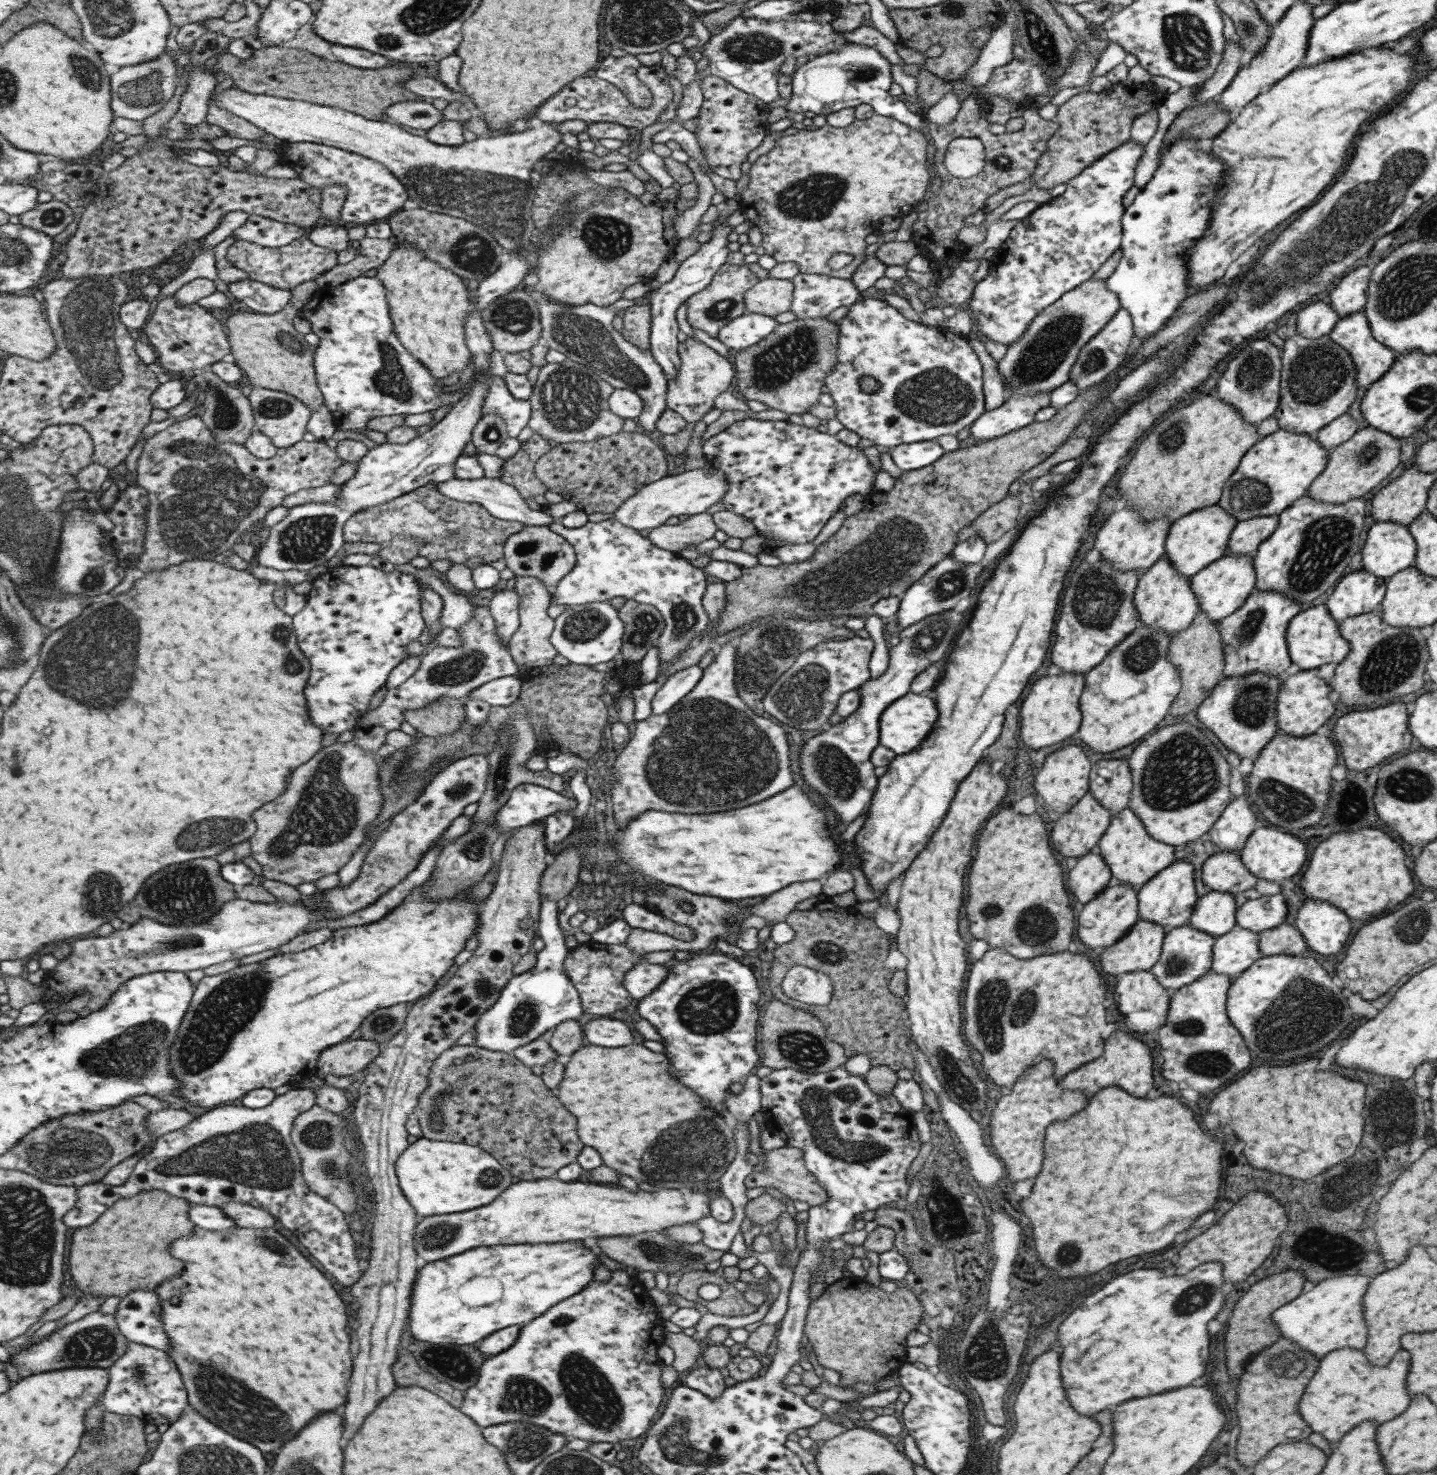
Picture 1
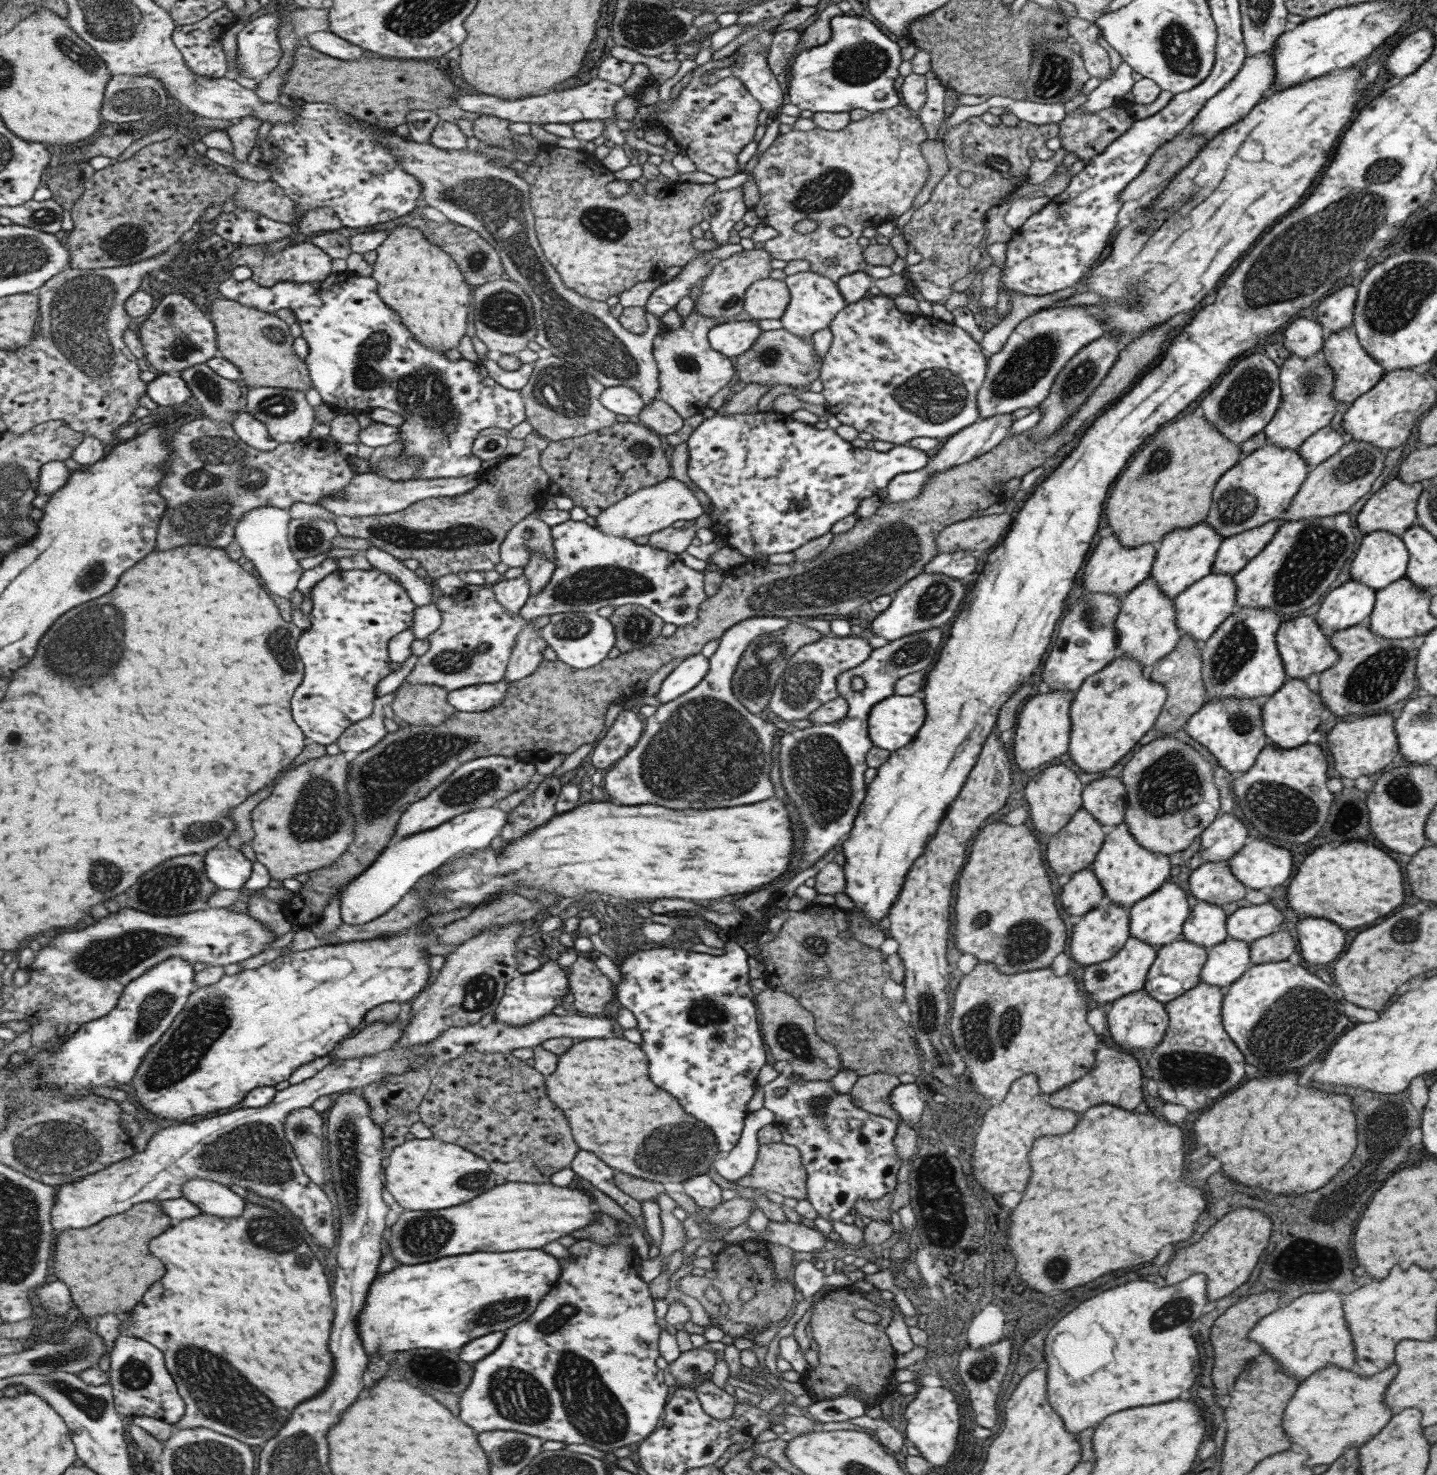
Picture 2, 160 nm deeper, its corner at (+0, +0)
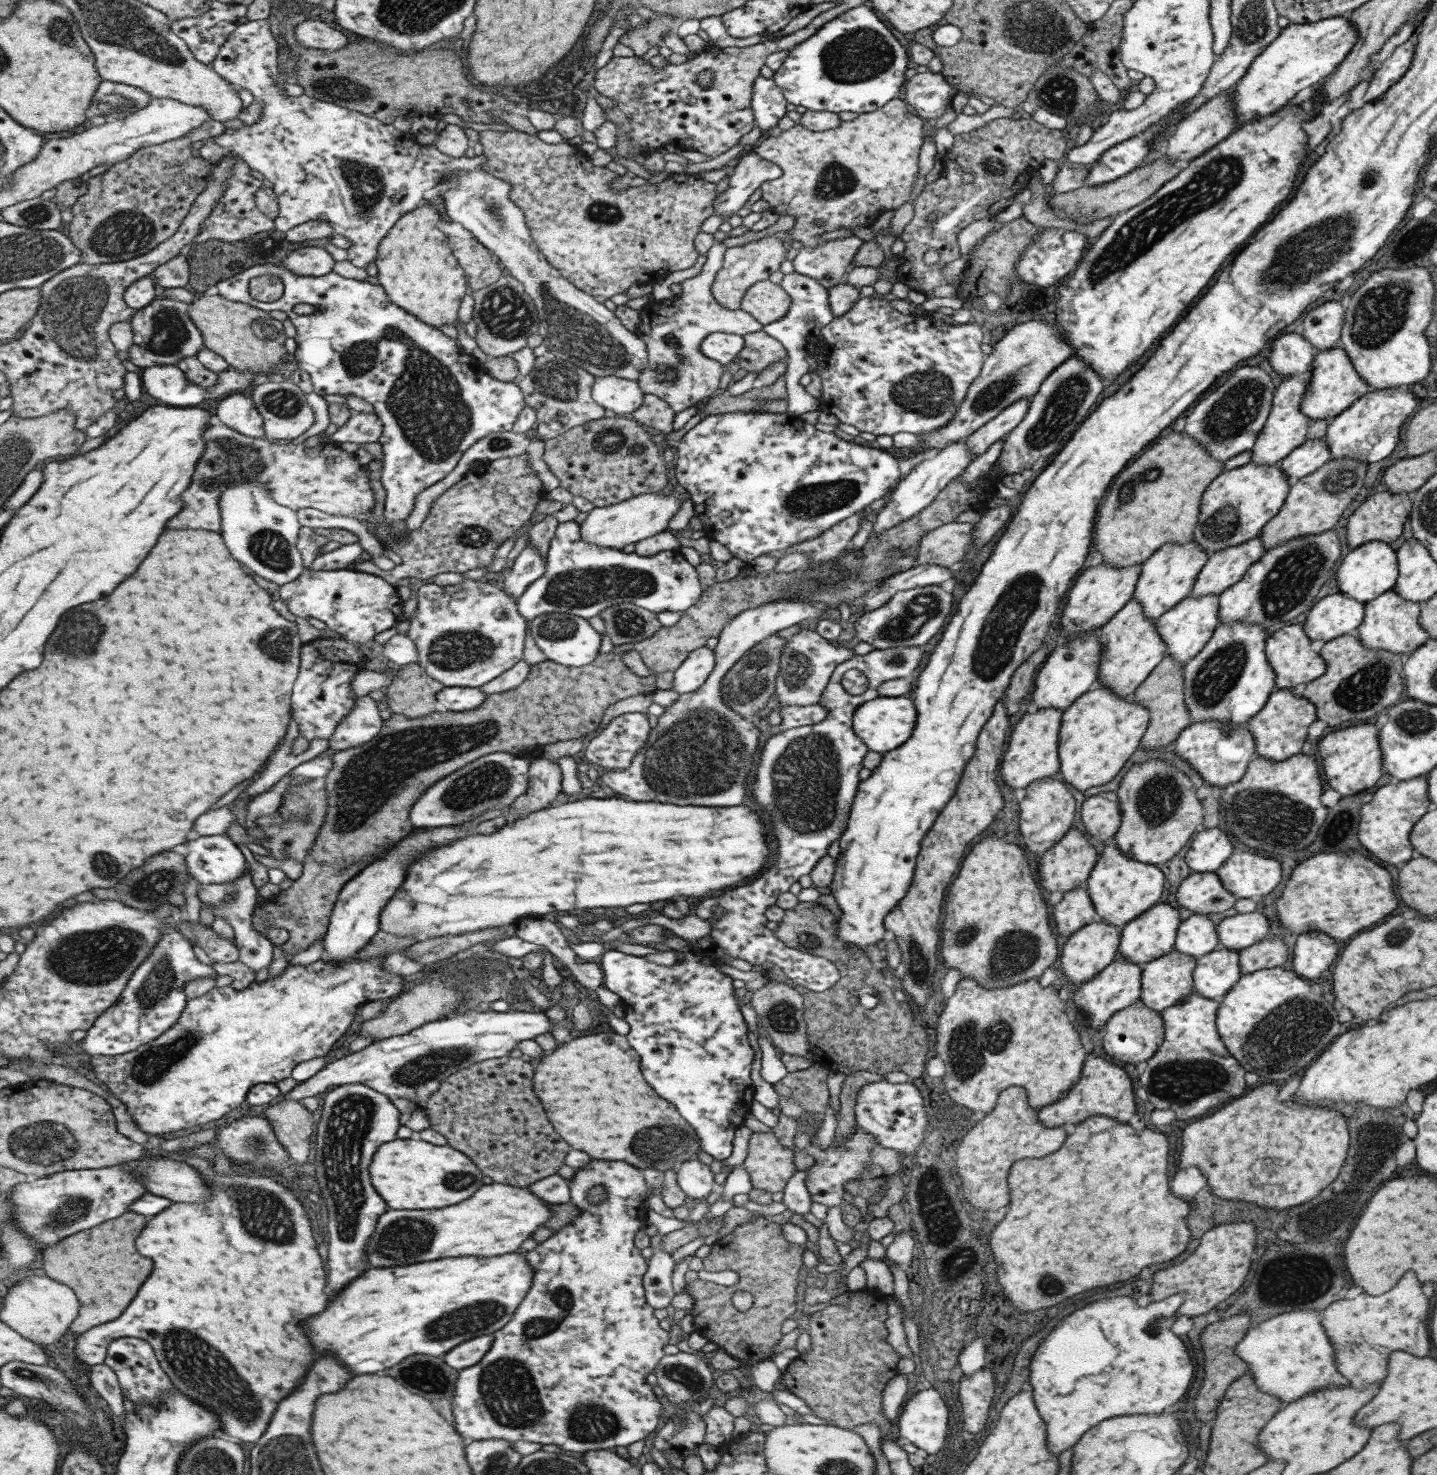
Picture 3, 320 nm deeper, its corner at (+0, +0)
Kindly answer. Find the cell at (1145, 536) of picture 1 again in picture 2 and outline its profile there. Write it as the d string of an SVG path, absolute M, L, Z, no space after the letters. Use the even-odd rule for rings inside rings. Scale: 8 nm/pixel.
M1115 535L1105 536L1087 554L1088 558L1084 563L1083 574L1081 574L1082 588L1089 592L1112 594L1113 596L1123 598L1128 591L1149 576L1156 552L1157 545L1155 544L1147 543L1141 546L1134 546L1133 548L1125 548L1117 541Z

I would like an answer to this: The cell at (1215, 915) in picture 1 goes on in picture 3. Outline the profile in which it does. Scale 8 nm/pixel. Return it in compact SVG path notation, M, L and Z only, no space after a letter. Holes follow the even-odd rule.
M1193 913L1178 924L1172 948L1181 954L1197 958L1218 946L1213 922L1205 914Z

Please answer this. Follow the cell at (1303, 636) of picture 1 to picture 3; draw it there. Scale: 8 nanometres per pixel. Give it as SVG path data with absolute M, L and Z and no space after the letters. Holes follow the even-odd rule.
M1291 623L1289 626L1275 630L1265 638L1264 653L1273 670L1274 688L1293 688L1297 684L1307 684L1325 672L1324 660L1311 650L1311 641L1305 635L1302 623Z

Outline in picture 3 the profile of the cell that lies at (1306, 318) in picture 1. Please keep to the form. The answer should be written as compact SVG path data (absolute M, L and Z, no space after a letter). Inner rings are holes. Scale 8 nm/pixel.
M1286 333L1271 345L1269 366L1283 379L1292 374L1306 374L1316 350L1296 333Z

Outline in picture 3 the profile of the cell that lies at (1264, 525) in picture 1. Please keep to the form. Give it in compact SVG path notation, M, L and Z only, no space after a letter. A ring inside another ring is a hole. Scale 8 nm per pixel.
M1257 537L1214 552L1195 577L1189 595L1218 595L1227 590L1243 577L1253 562L1261 559L1263 553L1263 545Z

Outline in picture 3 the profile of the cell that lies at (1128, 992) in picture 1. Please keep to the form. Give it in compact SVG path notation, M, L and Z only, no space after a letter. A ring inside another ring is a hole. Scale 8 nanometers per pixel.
M1140 999L1131 1007L1126 1007L1111 1015L1104 1029L1105 1034L1103 1034L1103 1044L1101 1044L1103 1052L1121 1064L1133 1064L1133 1066L1156 1054L1164 1035L1160 1014L1150 1010Z

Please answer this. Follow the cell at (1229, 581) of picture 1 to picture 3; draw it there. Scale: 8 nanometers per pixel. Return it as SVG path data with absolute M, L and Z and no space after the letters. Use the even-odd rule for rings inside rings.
M1208 594L1207 596L1186 596L1173 608L1166 610L1159 618L1156 618L1154 623L1157 635L1161 636L1161 641L1165 645L1165 655L1170 656L1174 662L1184 665L1209 641L1219 622L1218 595Z

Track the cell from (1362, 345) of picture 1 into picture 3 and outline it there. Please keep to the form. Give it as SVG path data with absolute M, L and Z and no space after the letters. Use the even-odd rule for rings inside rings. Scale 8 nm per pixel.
M1339 344L1327 350L1316 351L1308 376L1304 398L1300 400L1300 413L1310 418L1311 422L1337 416L1352 402L1370 391L1368 384L1356 373L1352 362Z

